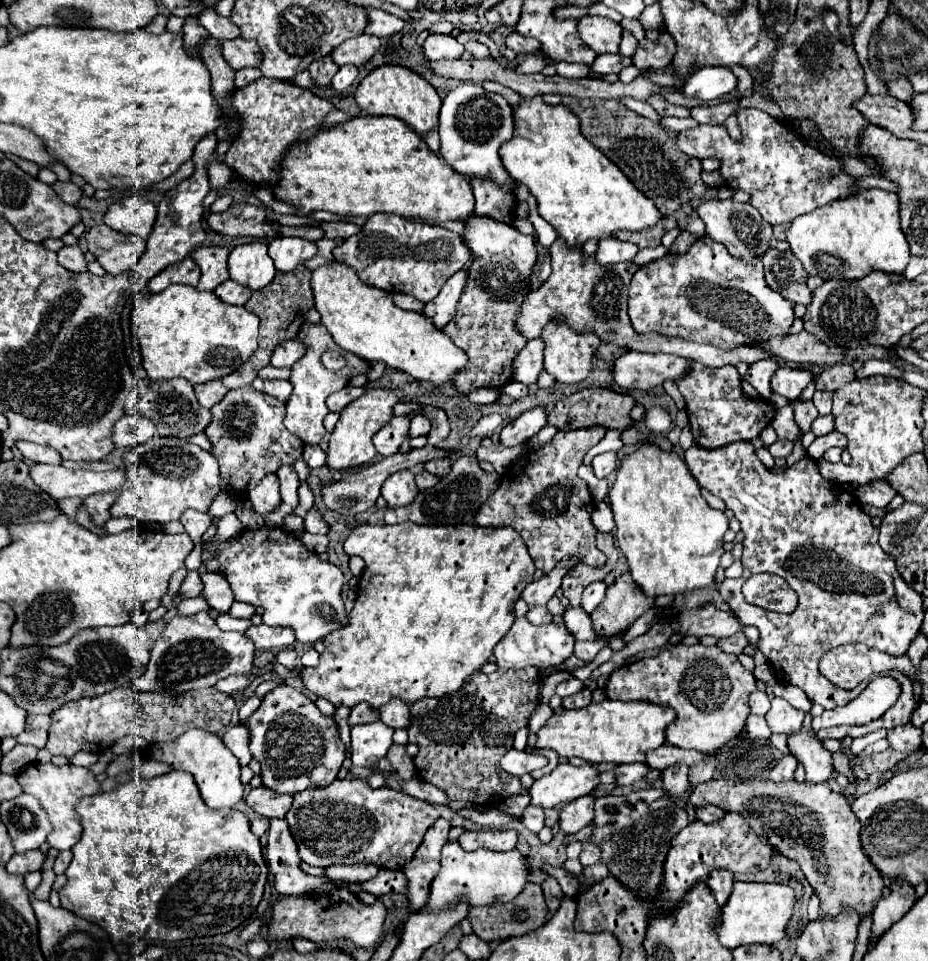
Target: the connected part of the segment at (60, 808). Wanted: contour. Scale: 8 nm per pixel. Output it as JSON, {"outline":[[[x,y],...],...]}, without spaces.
{"outline":[[[31,764],[27,766],[19,776],[17,776],[23,792],[35,796],[41,806],[47,810],[51,822],[53,822],[53,832],[49,834],[47,842],[51,848],[57,850],[71,850],[73,844],[79,842],[81,838],[81,820],[75,812],[75,804],[83,796],[91,796],[99,792],[99,782],[95,780],[95,774],[89,768],[79,768],[79,766],[55,766],[55,764]]]}

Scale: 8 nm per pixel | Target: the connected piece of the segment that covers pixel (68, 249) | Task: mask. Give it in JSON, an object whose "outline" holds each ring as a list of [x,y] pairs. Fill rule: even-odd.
{"outline":[[[63,246],[59,252],[59,264],[67,268],[69,272],[85,272],[87,270],[87,260],[81,252],[79,246]]]}

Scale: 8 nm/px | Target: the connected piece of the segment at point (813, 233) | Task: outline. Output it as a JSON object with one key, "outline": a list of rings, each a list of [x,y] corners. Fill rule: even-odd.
{"outline":[[[861,190],[845,200],[833,200],[825,208],[797,216],[787,230],[791,252],[811,276],[823,280],[857,280],[869,272],[903,274],[909,262],[909,244],[899,224],[899,200],[887,190]]]}

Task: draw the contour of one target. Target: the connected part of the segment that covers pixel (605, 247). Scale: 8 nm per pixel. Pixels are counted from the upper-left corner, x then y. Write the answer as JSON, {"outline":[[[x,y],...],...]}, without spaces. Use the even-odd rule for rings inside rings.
{"outline":[[[605,238],[605,240],[599,240],[599,248],[597,248],[595,256],[601,264],[617,264],[617,262],[633,260],[637,252],[639,252],[639,248],[633,242]]]}

